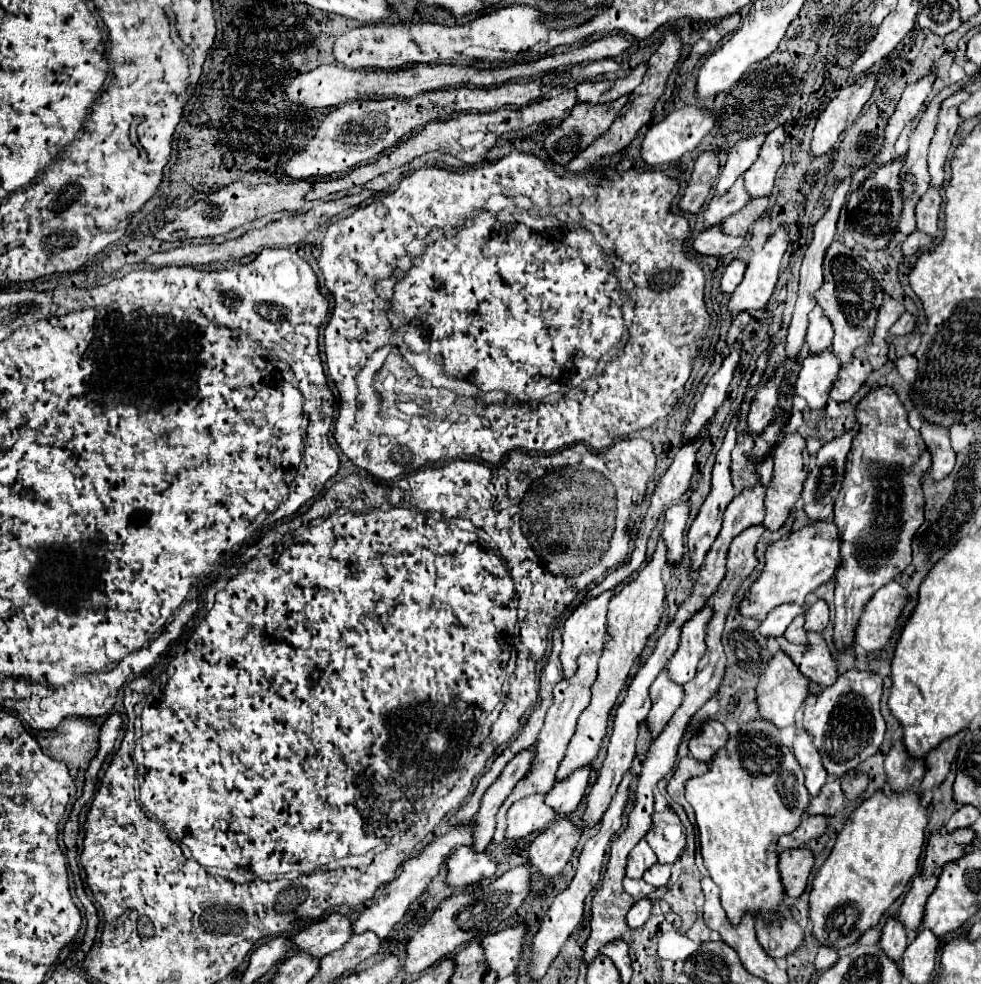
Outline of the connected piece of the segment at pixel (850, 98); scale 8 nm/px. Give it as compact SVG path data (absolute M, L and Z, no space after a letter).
M869 74L869 76L853 78L851 86L847 84L839 90L839 94L827 104L827 108L817 118L817 126L813 130L813 142L811 142L813 158L827 154L835 146L841 132L857 120L873 88L875 88L875 76Z

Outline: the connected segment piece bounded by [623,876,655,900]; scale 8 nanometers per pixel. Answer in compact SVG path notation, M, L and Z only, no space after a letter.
M623 878L623 888L635 898L635 900L641 900L641 898L645 898L645 896L649 896L655 888L653 886L649 886L647 882L643 882L643 880L633 880L633 878Z

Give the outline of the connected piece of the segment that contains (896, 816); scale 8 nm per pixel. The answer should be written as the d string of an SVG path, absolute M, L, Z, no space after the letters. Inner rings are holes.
M913 790L903 794L875 792L851 812L851 816L845 820L843 830L837 836L829 858L817 872L809 894L809 914L813 922L813 934L819 944L841 950L855 944L865 930L877 926L883 912L903 894L907 882L917 872L917 860L923 850L927 822L929 808L921 808L919 794L915 794Z

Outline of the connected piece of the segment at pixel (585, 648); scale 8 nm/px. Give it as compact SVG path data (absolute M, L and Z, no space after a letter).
M613 590L603 592L597 598L585 600L567 618L563 628L563 650L561 650L565 678L571 678L575 674L577 658L583 652L593 652L603 648L603 642L607 636L605 614L607 614L611 596L613 596Z

